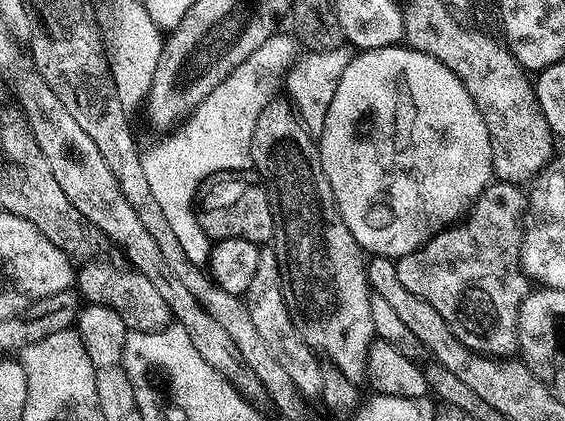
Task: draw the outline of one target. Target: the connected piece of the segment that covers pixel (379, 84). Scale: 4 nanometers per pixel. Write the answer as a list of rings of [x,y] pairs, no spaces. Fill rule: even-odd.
[[[401,44],[389,45],[383,49],[367,49],[351,56],[349,63],[344,67],[343,74],[340,75],[336,95],[330,96],[324,127],[320,127],[316,140],[320,167],[328,175],[328,187],[331,195],[336,199],[336,211],[342,213],[344,223],[352,231],[352,240],[357,245],[363,246],[367,254],[380,255],[393,262],[397,262],[401,254],[420,251],[420,247],[428,243],[439,229],[450,229],[461,221],[463,216],[469,213],[470,206],[476,203],[476,199],[484,195],[487,184],[495,180],[488,127],[484,127],[484,119],[480,111],[476,111],[476,103],[472,103],[460,79],[432,55],[424,55],[420,51],[403,47]]]

